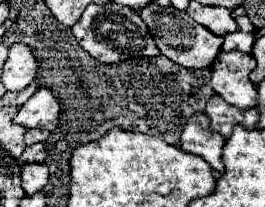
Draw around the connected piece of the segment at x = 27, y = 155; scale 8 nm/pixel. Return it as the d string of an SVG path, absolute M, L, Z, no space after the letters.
M35 143L23 151L23 155L17 159L17 163L23 167L27 163L43 163L45 161L45 145Z

